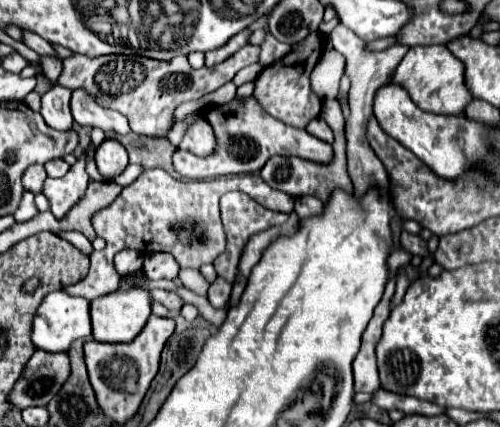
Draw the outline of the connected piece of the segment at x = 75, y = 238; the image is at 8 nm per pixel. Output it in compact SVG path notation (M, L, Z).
M78 231L61 232L58 235L68 242L71 242L71 244L79 248L79 250L81 250L83 254L87 254L87 256L90 256L93 251L92 243Z

